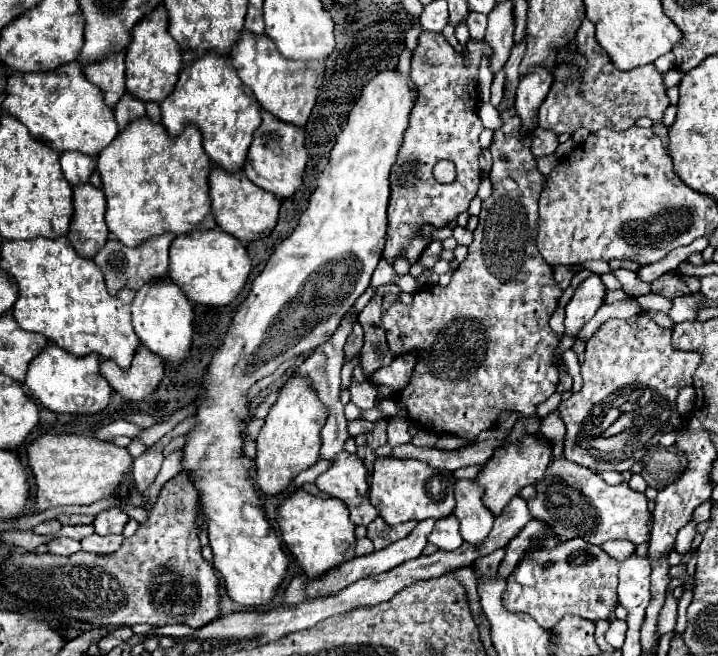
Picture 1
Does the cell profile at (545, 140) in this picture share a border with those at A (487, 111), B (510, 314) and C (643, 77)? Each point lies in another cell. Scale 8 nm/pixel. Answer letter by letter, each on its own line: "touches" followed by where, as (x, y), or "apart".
A: apart
B: touches (530, 146)
C: touches (547, 129)

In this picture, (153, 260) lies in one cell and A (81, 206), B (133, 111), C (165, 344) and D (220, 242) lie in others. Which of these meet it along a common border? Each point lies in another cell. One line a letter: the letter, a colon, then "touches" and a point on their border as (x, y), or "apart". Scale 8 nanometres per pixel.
A: touches (100, 247)
B: apart
C: touches (150, 281)
D: touches (168, 256)

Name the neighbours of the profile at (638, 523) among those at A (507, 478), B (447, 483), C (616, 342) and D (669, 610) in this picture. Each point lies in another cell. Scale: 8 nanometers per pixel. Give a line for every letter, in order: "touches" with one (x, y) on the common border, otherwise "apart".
A: touches (545, 473)
B: apart
C: touches (580, 465)
D: apart

